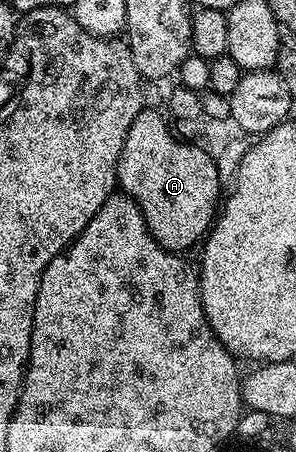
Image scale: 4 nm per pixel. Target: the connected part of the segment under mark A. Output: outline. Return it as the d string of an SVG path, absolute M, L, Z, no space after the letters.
M143 109L139 117L131 121L131 129L127 129L127 141L123 145L123 153L117 166L117 187L137 202L139 209L145 214L147 229L159 245L169 251L185 253L188 247L193 247L196 243L198 246L213 226L219 211L219 200L222 198L223 172L217 166L216 158L205 153L196 142L178 138L164 114L161 116L159 112L149 110Z

